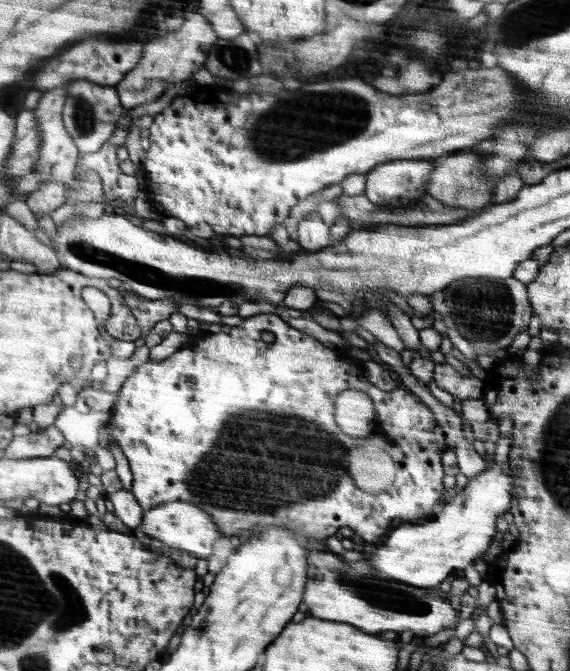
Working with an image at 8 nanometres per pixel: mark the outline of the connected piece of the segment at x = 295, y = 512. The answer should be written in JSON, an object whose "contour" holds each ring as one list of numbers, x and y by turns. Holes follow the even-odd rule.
{"contour":[[260,313,260,314,257,314,257,315,255,315,255,316,252,316,252,317,248,317,248,318,245,318,245,320,244,320,244,322,242,322,242,324,240,324,240,326,236,326,236,327,232,327,232,330,230,330,230,333,229,333,229,334,226,334,226,332,220,332,220,333,219,333,219,334,213,334,213,333,207,333,207,336,205,336,205,337,196,337,196,339,195,339,195,340,194,340,194,341,193,341,193,342,192,342,192,343,191,343,191,342,190,342,190,343,189,343,189,345,187,345,187,346,186,346,186,347,185,347,185,348,184,348,184,349,180,349,180,350,178,350,178,352,176,352,176,353,175,353,175,354,172,354,172,356,170,356,170,357,169,357,169,358,166,358,166,359,164,359,164,360,160,360,160,361,158,361,158,360,149,360,149,361,146,361,146,362,144,362,144,363,142,363,142,364,140,364,140,365,138,365,138,366,136,366,136,368,134,368,134,371,132,371,132,373,130,373,130,375,128,375,128,378,127,378,127,380,126,380,126,381,125,381,125,382,124,382,124,383,123,383,123,386,122,386,122,387,121,387,121,388,120,388,120,391,119,391,119,393,116,393,116,394,115,394,115,396,116,396,116,399,114,399,114,406,111,406,111,407,112,407,112,410,111,410,111,411,110,411,110,413,111,413,111,418,112,418,112,421,110,421,110,428,112,428,112,436,114,436,114,438,116,438,116,443,118,443,118,446,120,446,120,448,122,448,122,452,124,452,124,456,126,456,126,458,127,458,127,459,128,459,128,463,130,463,130,470,131,470,131,472,132,472,132,474,133,474,133,481,132,481,132,488,131,488,131,490,132,490,132,494,134,494,134,498,136,498,136,500,138,500,138,502,139,502,139,504,140,504,140,508,142,508,142,510,143,510,143,511,144,511,144,512,146,512,146,511,147,511,147,510,150,510,150,509,151,509,151,508,154,508,154,507,155,507,155,506,158,506,158,505,161,505,161,504,164,504,164,503,169,503,169,502,174,502,174,501,176,501,176,500,179,500,179,501,190,501,190,503,192,503,192,504,198,504,198,508,200,508,200,509,202,509,202,510,204,510,204,511,206,511,206,513,210,513,210,517,212,517,212,520,214,520,214,521,216,521,216,524,218,524,218,529,220,529,220,532,222,532,222,533,224,533,224,535,226,535,226,537,229,537,229,538,230,538,230,536,233,536,233,535,241,535,241,536,242,536,242,537,244,537,244,536,247,536,247,535,248,535,248,534,249,534,249,533,252,533,252,532,254,532,254,531,256,531,256,530,262,530,262,529,264,529,264,528,268,528,268,527,272,527,272,526,274,526,274,525,284,525,284,527,288,527,288,529,290,529,290,531,296,531,296,535,298,535,298,536,307,536,307,537,309,537,309,538,316,538,316,540,321,540,321,541,322,541,322,540,323,540,323,538,326,538,326,536,332,536,332,534,336,534,336,530,338,530,338,528,342,528,342,526,348,526,348,528,352,528,352,530,354,530,354,532,356,532,356,534,358,534,358,536,362,536,362,538,364,538,364,540,366,540,366,542,373,542,373,543,374,543,374,544,375,544,375,545,378,545,378,544,381,544,381,543,383,543,383,541,384,541,384,540,386,540,386,538,384,538,384,536,389,536,389,534,390,534,390,533,392,533,392,531,394,531,394,530,396,530,396,528,398,528,398,527,400,527,400,526,402,526,402,524,406,524,406,522,412,522,412,520,414,520,414,521,416,521,416,518,424,518,424,516,428,516,428,514,430,514,430,512,432,512,432,510,436,510,436,509,435,509,435,508,434,508,434,506,432,506,432,504,436,504,436,502,438,502,438,500,440,500,440,496,442,496,442,494,444,494,444,492,446,492,446,488,444,488,444,480,442,480,442,478,444,478,444,470,442,470,442,462,440,462,440,460,442,460,442,454,444,454,444,452,446,452,446,448,448,448,448,444,446,444,446,440,444,440,444,432,442,432,442,428,440,428,440,423,439,423,439,422,436,422,436,418,434,418,434,413,432,413,432,411,431,411,431,410,430,410,430,407,428,407,428,405,426,405,426,403,424,403,424,402,423,402,423,401,422,401,422,400,421,400,421,399,420,399,420,398,419,398,419,397,418,397,418,396,417,396,417,395,414,395,414,394,412,394,412,392,410,392,410,391,409,391,409,390,408,390,408,389,406,389,406,390,402,390,402,389,399,389,399,388,396,388,396,390,392,390,392,391,391,391,391,392,386,392,386,390,380,390,380,388,376,388,376,386,374,386,374,384,370,384,370,382,368,382,368,380,366,380,366,378,364,378,364,376,362,376,362,374,360,374,360,372,358,372,358,368,356,368,356,366,352,366,352,364,350,364,350,362,348,362,348,360,346,360,346,358,342,358,342,356,338,356,338,354,336,354,336,352,334,352,334,350,330,350,330,348,326,348,326,346,322,346,322,344,320,344,320,342,318,342,318,340,316,340,316,338,312,338,312,336,308,336,308,334,304,334,304,332,299,332,299,331,298,331,298,330,296,330,296,328,292,328,292,326,288,326,288,324,286,324,286,322,284,322,284,320,283,320,283,318,278,318,278,314,276,314,276,313],[264,332,268,332,268,334,272,334,272,336,274,336,274,338,272,338,272,342,264,342,264,340,262,340,262,334,264,334],[346,390,358,390,358,391,359,391,359,392,362,392,362,393,363,393,363,394,366,394,366,395,367,395,367,396,368,396,368,397,369,397,369,398,370,398,370,399,371,399,371,400,372,400,372,403,374,403,374,408,375,408,375,414,376,414,376,416,375,416,375,418,376,418,376,424,377,424,377,426,376,426,376,428,375,428,375,430,374,430,374,432,373,432,373,434,370,434,370,435,368,435,368,436,367,436,367,437,362,437,362,438,358,438,358,437,353,437,353,436,350,436,350,435,347,435,347,434,346,434,346,433,343,433,343,432,342,432,342,430,340,430,340,427,338,427,338,425,337,425,337,424,336,424,336,421,335,421,335,420,334,420,334,403,335,403,335,401,336,401,336,398,337,398,337,397,338,397,338,396,339,396,339,395,340,395,340,394,341,394,341,393,342,393,342,392,345,392,345,391,346,391],[366,445,378,445,378,446,380,446,380,448,384,448,384,450,386,450,386,451,385,451,385,452,386,452,386,453,388,453,388,454,389,454,389,456,390,456,390,457,391,457,391,458,392,458,392,459,393,459,393,462,394,462,394,465,395,465,395,466,396,466,396,469,397,469,397,473,396,473,396,480,395,480,395,482,394,482,394,484,393,484,393,486,390,486,390,487,388,487,388,488,386,488,386,490,385,490,385,491,382,491,382,492,381,492,381,494,378,494,378,492,374,492,374,494,368,494,368,492,366,492,366,491,363,491,363,490,360,490,360,486,356,486,356,484,353,484,353,483,352,483,352,482,351,482,351,480,350,480,350,478,348,478,348,468,347,468,347,453,348,453,348,452,350,452,350,448,355,448,355,447,360,447,360,446,366,446]]}

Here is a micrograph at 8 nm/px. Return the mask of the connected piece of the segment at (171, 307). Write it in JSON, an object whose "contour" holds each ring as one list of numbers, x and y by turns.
{"contour":[[124,290,124,300,132,309,133,316,137,318,139,328,142,329,143,337,154,329,155,325,162,320,167,320,172,313,178,313,178,303,174,299,136,299,132,298,128,290]]}

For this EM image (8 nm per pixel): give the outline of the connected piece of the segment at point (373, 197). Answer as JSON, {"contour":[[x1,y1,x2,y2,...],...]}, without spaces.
{"contour":[[436,158,392,160,374,167,372,171,365,173,365,191,363,193,370,202,379,207,396,208,416,203,422,197,422,193,426,193,426,181,430,179,434,161]]}

